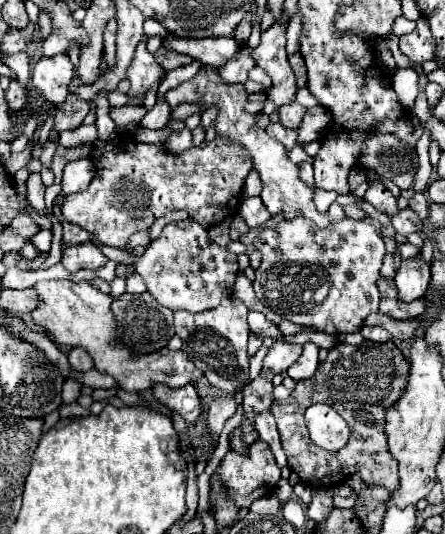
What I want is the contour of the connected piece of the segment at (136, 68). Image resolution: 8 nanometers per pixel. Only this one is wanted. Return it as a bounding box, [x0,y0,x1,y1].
[126,40,164,106]

